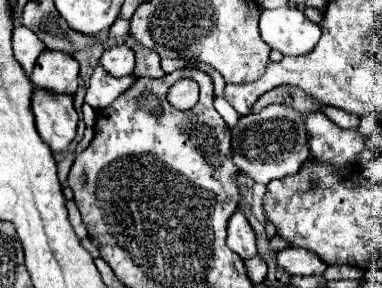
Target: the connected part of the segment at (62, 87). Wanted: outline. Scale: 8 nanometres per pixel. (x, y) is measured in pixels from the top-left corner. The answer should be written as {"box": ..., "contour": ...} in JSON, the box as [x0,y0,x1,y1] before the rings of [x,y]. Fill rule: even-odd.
{"box":[30,50,78,94],"contour":[[[44,50],[30,74],[34,88],[44,88],[58,94],[74,94],[78,88],[78,62],[62,52]]]}

